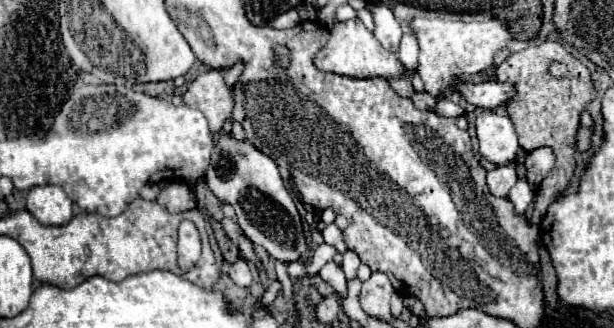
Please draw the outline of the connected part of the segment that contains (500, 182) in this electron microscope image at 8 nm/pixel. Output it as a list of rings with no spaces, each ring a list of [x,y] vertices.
[[[496,167],[494,171],[488,173],[490,193],[496,197],[508,197],[508,193],[516,181],[518,181],[518,175],[516,175],[514,167]]]

